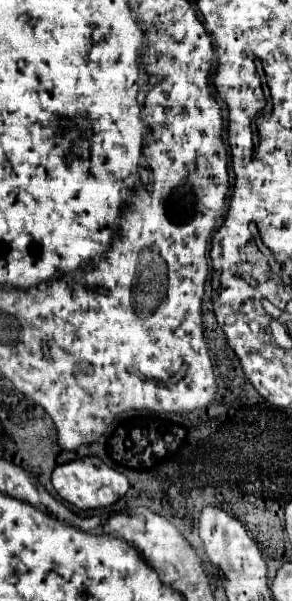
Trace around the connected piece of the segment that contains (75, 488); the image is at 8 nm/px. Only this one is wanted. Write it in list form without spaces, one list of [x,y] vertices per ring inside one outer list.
[[[94,456],[78,458],[74,462],[58,466],[52,472],[52,484],[62,500],[74,504],[80,510],[94,510],[94,508],[110,506],[128,492],[128,478],[122,472],[106,466],[100,458],[94,458]]]

